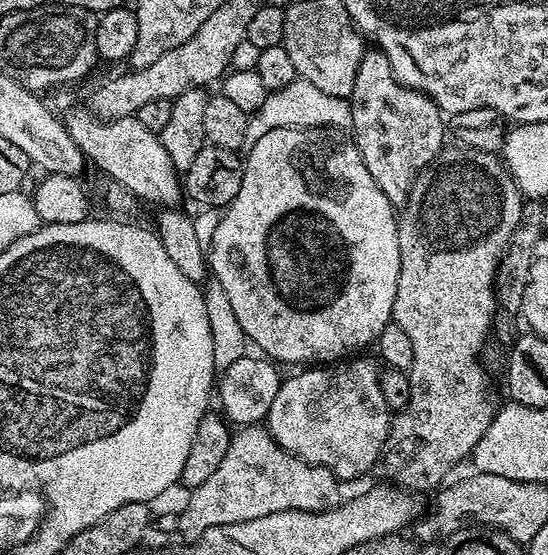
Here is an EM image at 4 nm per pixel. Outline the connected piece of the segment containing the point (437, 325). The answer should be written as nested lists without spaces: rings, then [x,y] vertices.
[[[458,145],[448,146],[440,151],[431,166],[419,172],[415,179],[415,184],[411,186],[411,191],[407,195],[407,201],[398,216],[399,221],[399,252],[401,253],[401,273],[397,277],[397,297],[393,301],[393,321],[405,329],[405,334],[409,336],[409,342],[413,344],[413,365],[409,372],[411,380],[411,396],[408,405],[391,420],[391,431],[387,434],[387,446],[385,463],[387,467],[396,475],[398,486],[416,493],[423,491],[434,492],[444,486],[447,474],[466,460],[471,452],[475,450],[477,441],[489,429],[497,410],[497,403],[491,400],[491,387],[487,384],[487,375],[483,372],[483,367],[479,364],[479,354],[483,351],[483,346],[487,343],[487,338],[491,335],[491,326],[495,323],[495,311],[497,312],[496,300],[496,275],[499,263],[507,251],[514,231],[517,229],[522,219],[522,209],[525,196],[515,183],[515,178],[507,172],[507,168],[498,154],[489,151],[471,151],[467,147]]]

